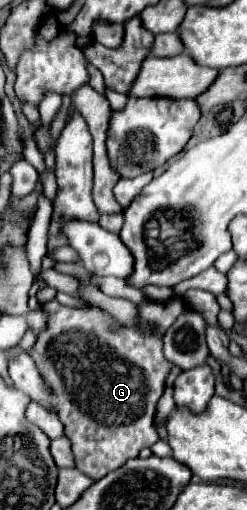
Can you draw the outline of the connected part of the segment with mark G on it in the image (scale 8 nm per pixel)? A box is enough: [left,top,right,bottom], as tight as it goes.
[31,297,193,481]

